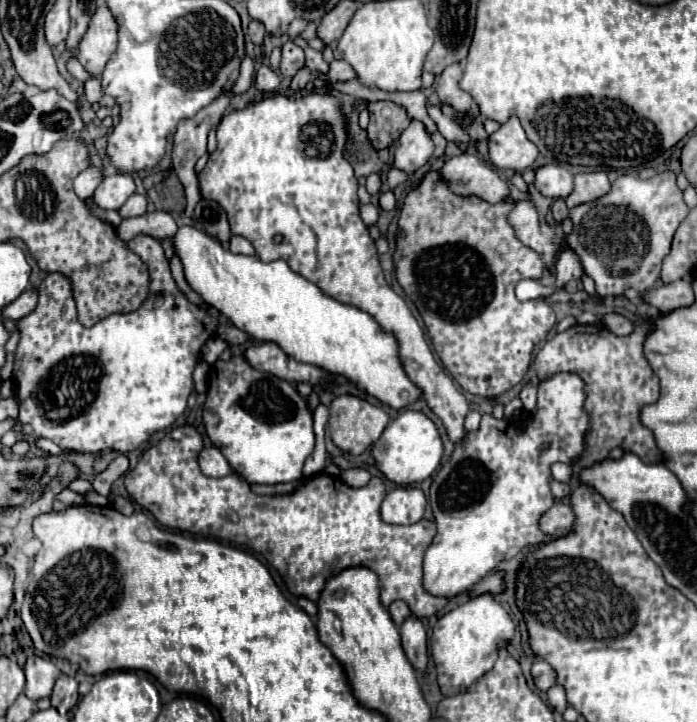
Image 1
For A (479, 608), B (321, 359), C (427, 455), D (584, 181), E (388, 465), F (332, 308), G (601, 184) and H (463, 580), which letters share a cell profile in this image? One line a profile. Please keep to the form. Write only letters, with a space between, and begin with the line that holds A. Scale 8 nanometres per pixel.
A
B F
C E
D G
H

